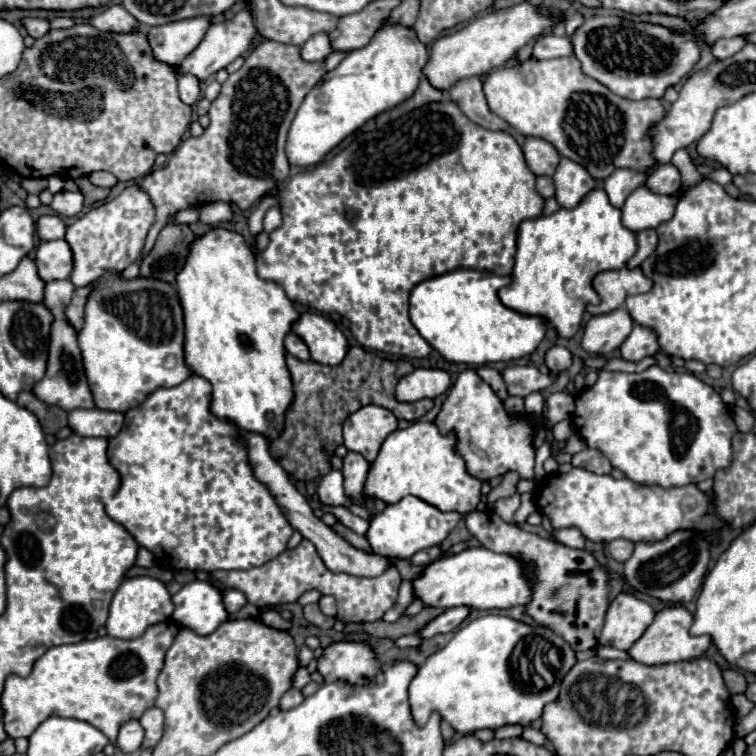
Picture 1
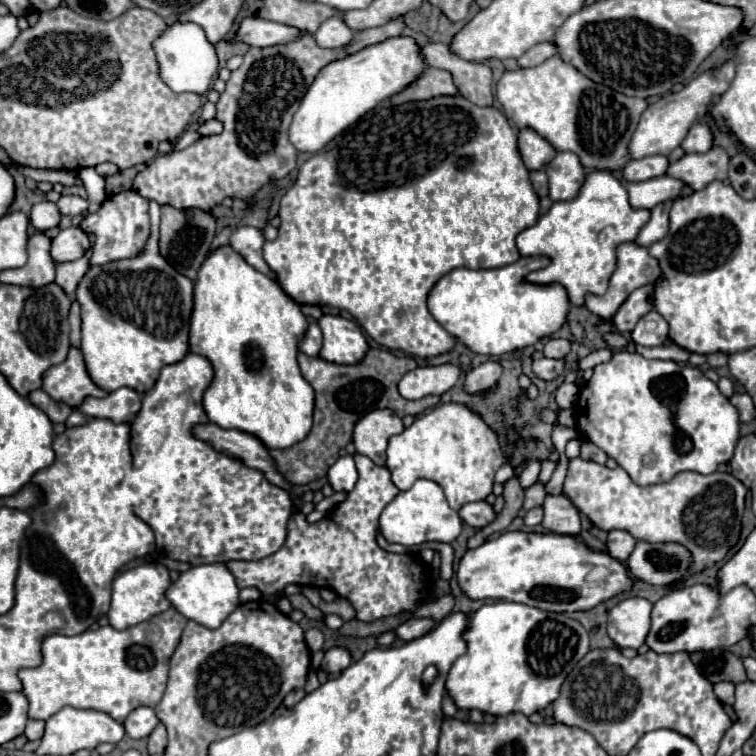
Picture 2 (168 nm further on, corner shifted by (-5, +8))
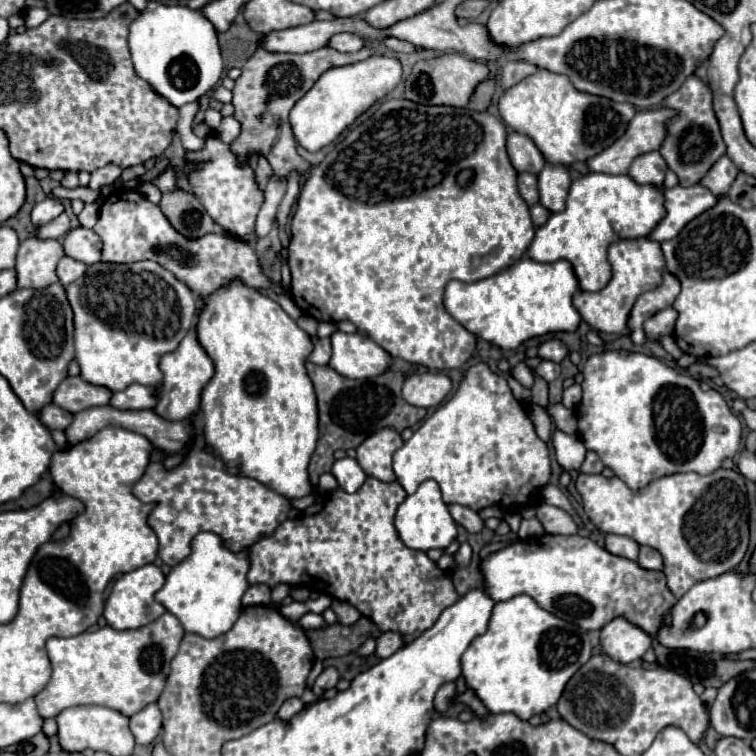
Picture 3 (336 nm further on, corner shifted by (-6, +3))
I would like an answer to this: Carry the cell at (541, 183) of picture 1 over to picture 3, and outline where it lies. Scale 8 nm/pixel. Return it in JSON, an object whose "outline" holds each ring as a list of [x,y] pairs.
{"outline":[[[520,173],[518,175],[518,189],[528,205],[538,203],[538,179],[534,173]]]}

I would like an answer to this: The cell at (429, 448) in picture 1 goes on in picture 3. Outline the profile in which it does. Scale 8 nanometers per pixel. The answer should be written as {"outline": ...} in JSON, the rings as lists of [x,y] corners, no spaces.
{"outline":[[[478,363],[478,365],[474,365],[474,367],[468,369],[464,381],[460,383],[458,391],[452,395],[452,399],[446,401],[444,405],[440,405],[440,407],[418,427],[418,431],[414,431],[414,435],[394,453],[394,473],[396,473],[396,481],[404,487],[404,491],[406,491],[408,495],[412,495],[422,481],[434,479],[434,481],[440,485],[444,503],[448,503],[448,505],[450,505],[450,503],[460,503],[460,505],[466,505],[466,507],[470,507],[470,509],[474,509],[474,511],[480,511],[482,507],[502,503],[502,507],[518,505],[518,509],[520,509],[522,505],[528,505],[528,503],[522,503],[522,501],[528,501],[528,497],[530,497],[530,503],[534,503],[534,501],[540,497],[540,491],[544,489],[544,485],[548,483],[548,479],[550,479],[550,451],[548,451],[548,445],[546,445],[542,439],[538,439],[532,421],[526,417],[526,407],[524,407],[520,401],[514,399],[510,387],[508,387],[508,383],[506,383],[506,379],[504,379],[502,375],[492,373],[486,363]]]}

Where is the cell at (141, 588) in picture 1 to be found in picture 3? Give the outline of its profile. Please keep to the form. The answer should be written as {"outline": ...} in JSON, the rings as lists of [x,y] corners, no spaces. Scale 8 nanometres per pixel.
{"outline":[[[144,565],[144,567],[138,567],[126,575],[122,575],[114,587],[112,587],[112,593],[106,601],[106,611],[104,611],[104,617],[108,621],[110,627],[122,631],[122,629],[138,629],[138,627],[144,627],[152,621],[156,621],[156,617],[160,617],[166,609],[156,603],[154,595],[162,589],[164,585],[164,573],[160,567],[156,565]]]}

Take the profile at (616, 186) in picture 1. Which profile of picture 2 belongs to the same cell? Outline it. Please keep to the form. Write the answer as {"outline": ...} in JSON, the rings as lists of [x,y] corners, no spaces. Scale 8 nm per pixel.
{"outline":[[[647,156],[641,160],[629,160],[623,168],[623,178],[627,182],[645,182],[667,172],[669,160],[665,156]]]}

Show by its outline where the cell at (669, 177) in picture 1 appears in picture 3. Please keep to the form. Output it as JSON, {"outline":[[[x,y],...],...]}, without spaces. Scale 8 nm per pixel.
{"outline":[[[724,155],[700,179],[700,185],[706,185],[706,189],[710,189],[714,195],[722,195],[722,193],[728,193],[734,177],[736,177],[736,165],[728,155]]]}

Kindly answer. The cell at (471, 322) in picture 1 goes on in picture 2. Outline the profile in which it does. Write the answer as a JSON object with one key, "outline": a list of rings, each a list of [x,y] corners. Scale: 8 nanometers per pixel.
{"outline":[[[527,256],[527,258],[519,258],[517,262],[513,262],[509,266],[495,268],[495,270],[469,270],[469,268],[451,270],[431,290],[429,300],[427,300],[429,312],[449,334],[453,334],[459,342],[463,342],[467,348],[471,348],[477,354],[501,356],[505,352],[513,352],[513,350],[531,346],[537,340],[541,340],[543,336],[557,332],[567,322],[567,314],[571,308],[567,290],[561,284],[555,284],[555,282],[553,284],[533,284],[527,280],[529,272],[541,270],[547,264],[551,264],[551,260],[545,256]]]}

